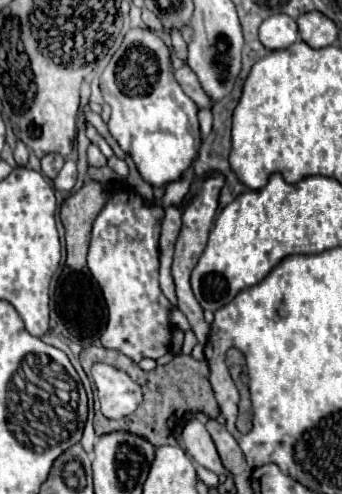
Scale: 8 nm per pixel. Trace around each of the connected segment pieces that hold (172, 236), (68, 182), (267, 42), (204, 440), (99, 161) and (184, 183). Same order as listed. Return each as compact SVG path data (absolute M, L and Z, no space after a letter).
M166 208L166 216L162 222L162 236L160 236L160 288L174 306L176 306L176 292L172 278L172 256L180 228L182 228L182 210Z
M66 160L62 170L58 172L56 180L54 180L54 186L60 190L60 192L68 192L72 190L74 182L76 182L76 176L78 176L78 170L76 170L76 162L72 160Z
M274 14L260 26L260 42L268 50L284 50L298 40L298 26L286 14Z
M198 420L186 422L182 440L184 440L184 446L186 446L188 454L192 456L192 460L196 460L200 466L206 466L208 470L212 470L216 474L224 474L224 466L220 462L216 446L202 422L198 422Z
M90 144L90 148L88 148L88 164L94 166L94 168L102 168L102 166L106 164L106 158L104 158L104 154L98 150L96 144Z
M190 168L190 170L182 176L182 180L168 184L168 186L166 186L166 194L164 194L164 198L162 198L162 200L156 200L156 204L160 204L162 208L166 208L166 206L170 206L170 204L178 204L178 202L182 202L184 196L186 196L186 192L188 192L188 186L190 186L192 176L194 176L194 172L192 172L192 168Z

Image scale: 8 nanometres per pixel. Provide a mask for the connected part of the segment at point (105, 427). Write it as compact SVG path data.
M180 354L170 364L156 366L152 372L144 372L138 368L138 364L126 360L124 370L130 374L130 378L134 378L134 382L138 382L142 386L144 400L138 406L138 410L134 414L126 416L124 420L108 420L102 414L96 414L94 430L98 436L110 434L114 430L126 430L130 434L142 434L142 438L146 438L148 442L152 442L158 448L164 444L176 444L172 432L180 424L180 420L186 412L202 410L210 418L216 418L220 414L212 388L210 388L210 382L208 382L208 364L204 360L194 360L192 356Z

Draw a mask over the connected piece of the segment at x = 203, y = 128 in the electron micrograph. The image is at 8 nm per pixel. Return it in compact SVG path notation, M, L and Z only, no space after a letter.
M198 108L198 120L200 120L200 132L202 132L202 138L206 138L212 130L212 112L206 110L206 108Z

